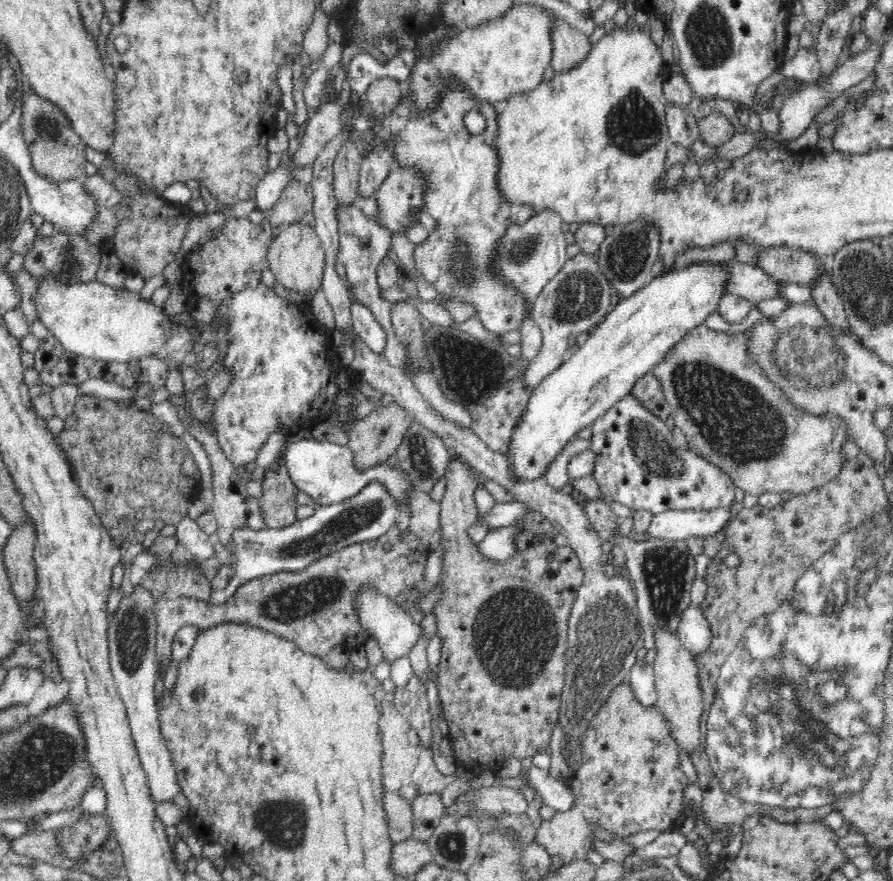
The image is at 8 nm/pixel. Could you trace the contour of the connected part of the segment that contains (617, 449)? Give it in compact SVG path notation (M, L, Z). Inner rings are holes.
M631 392L596 420L592 424L590 449L594 452L594 478L603 498L620 502L630 510L649 510L653 515L665 510L711 511L730 506L736 490L730 476L690 449L676 446L671 436L671 430L664 420L652 415Z

